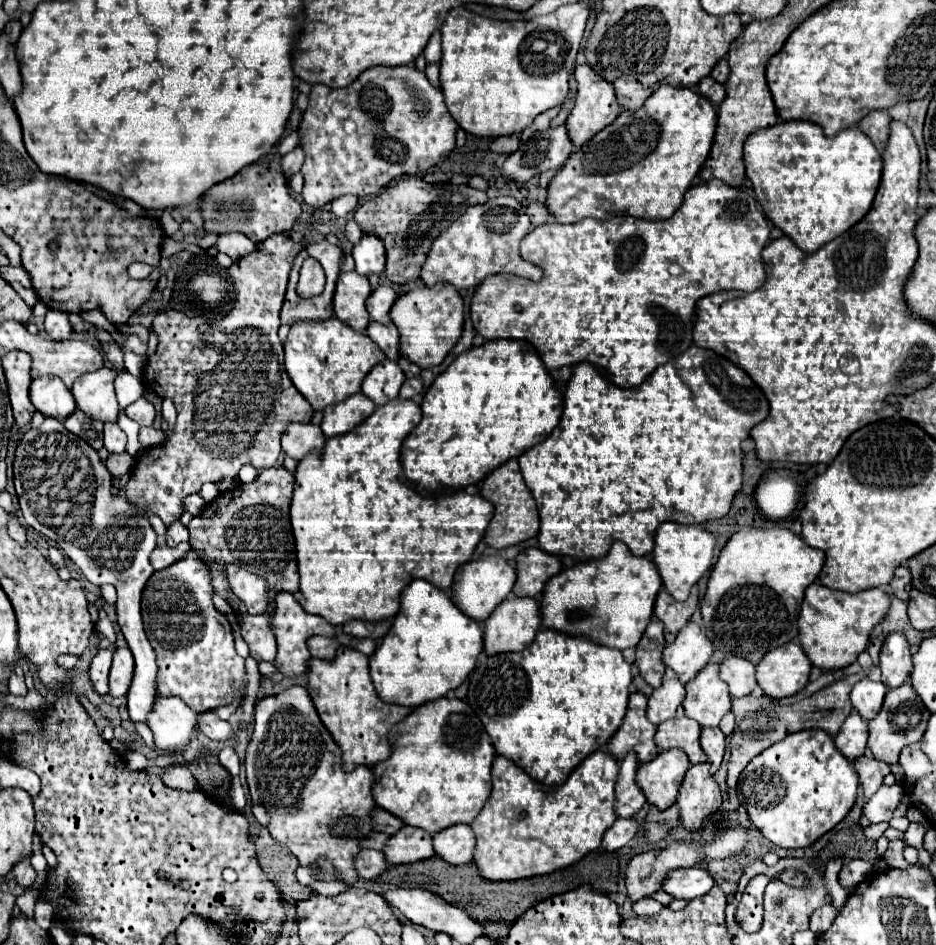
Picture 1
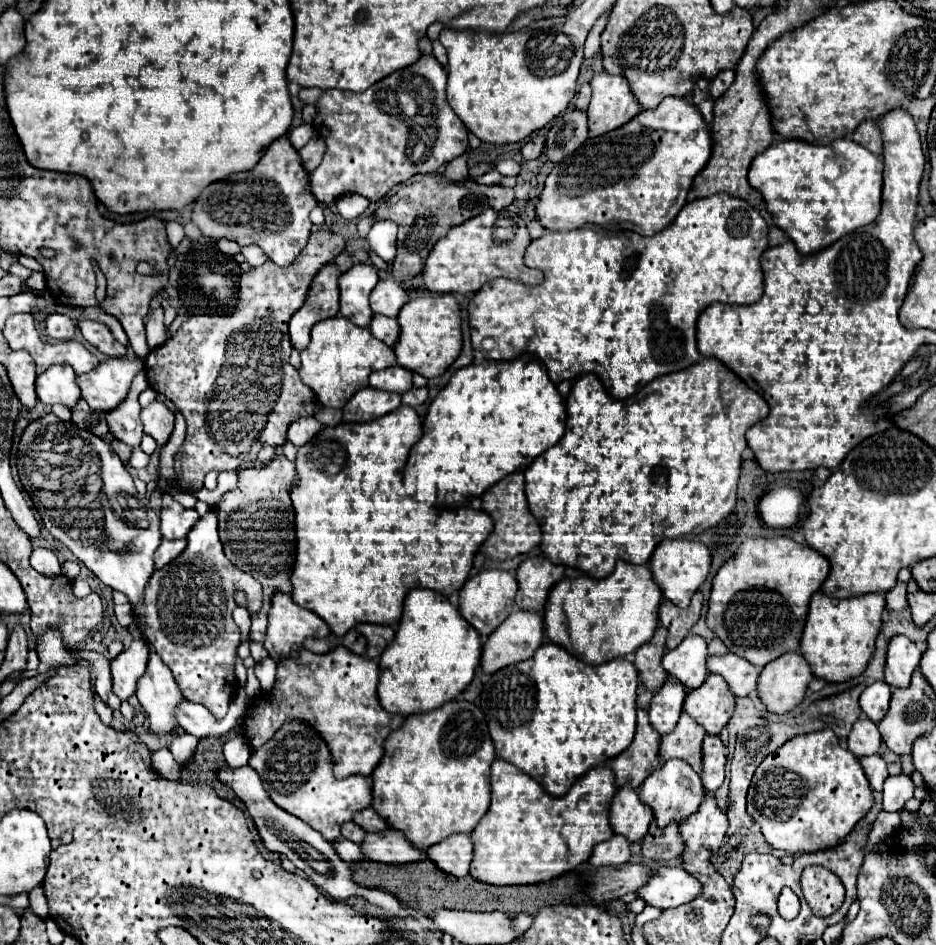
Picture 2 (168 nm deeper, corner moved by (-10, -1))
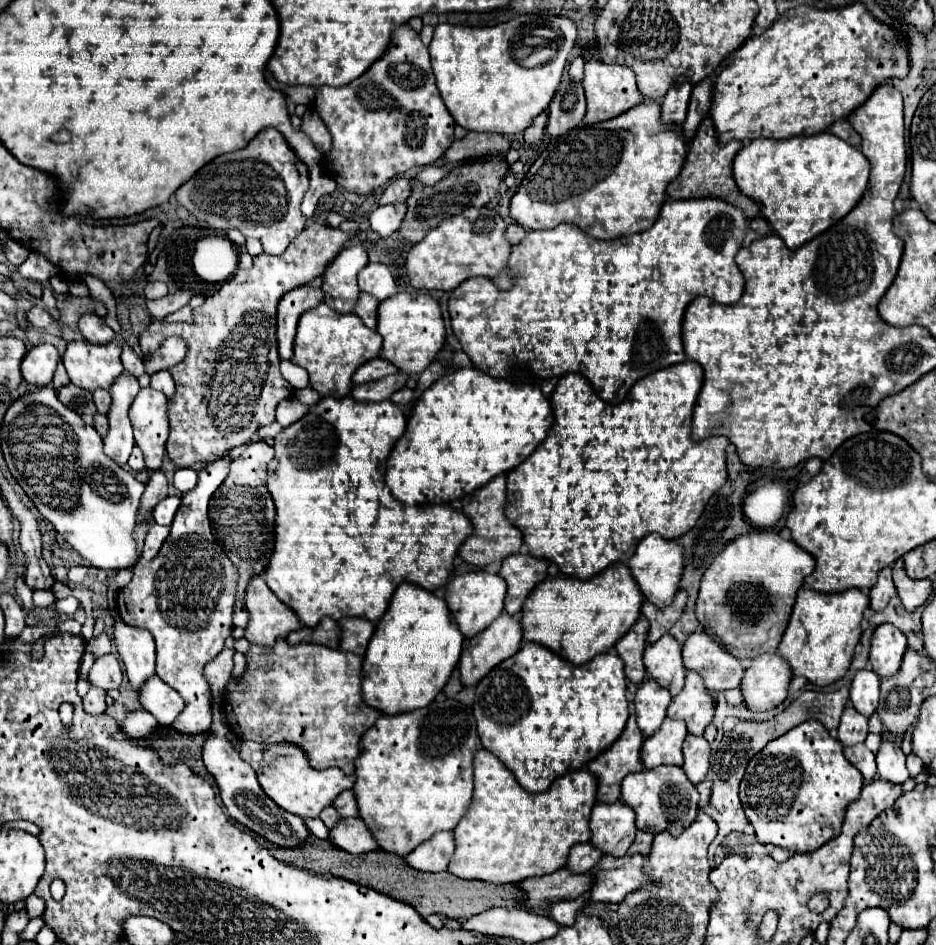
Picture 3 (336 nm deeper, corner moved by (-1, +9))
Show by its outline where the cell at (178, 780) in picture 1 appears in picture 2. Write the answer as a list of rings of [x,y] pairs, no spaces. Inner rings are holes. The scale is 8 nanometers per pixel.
[[[160,748],[160,750],[152,752],[150,760],[152,760],[152,766],[154,766],[162,776],[166,776],[168,780],[174,780],[174,782],[176,782],[176,776],[180,774],[180,764],[172,758],[172,754],[170,754],[168,748]]]

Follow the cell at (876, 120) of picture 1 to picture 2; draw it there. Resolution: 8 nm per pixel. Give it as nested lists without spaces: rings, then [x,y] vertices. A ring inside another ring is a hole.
[[[866,120],[864,124],[860,124],[854,134],[852,134],[852,140],[860,146],[864,146],[866,150],[870,150],[872,154],[880,156],[882,154],[882,136],[880,136],[880,130],[876,126],[874,120]]]

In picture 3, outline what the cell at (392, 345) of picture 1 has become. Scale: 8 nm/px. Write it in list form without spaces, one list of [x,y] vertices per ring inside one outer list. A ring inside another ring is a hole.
[[[361,294],[359,302],[355,306],[355,314],[363,320],[363,324],[371,330],[377,328],[377,308],[379,308],[379,300],[375,296],[369,294]]]

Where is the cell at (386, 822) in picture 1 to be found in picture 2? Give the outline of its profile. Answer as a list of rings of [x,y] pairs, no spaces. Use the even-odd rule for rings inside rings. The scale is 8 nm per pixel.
[[[364,808],[360,812],[354,814],[354,822],[364,830],[364,832],[380,832],[384,828],[388,828],[388,824],[372,810],[372,808]]]

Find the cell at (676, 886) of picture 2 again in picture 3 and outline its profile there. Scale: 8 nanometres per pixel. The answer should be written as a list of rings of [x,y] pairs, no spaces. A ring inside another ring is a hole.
[[[625,854],[625,856],[603,856],[593,868],[595,884],[591,888],[593,902],[621,902],[627,894],[653,886],[655,880],[643,870],[647,856]]]

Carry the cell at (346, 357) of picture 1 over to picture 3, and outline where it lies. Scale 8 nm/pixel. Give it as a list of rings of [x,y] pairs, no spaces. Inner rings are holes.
[[[319,304],[313,310],[307,310],[299,318],[297,338],[295,338],[293,364],[303,366],[309,372],[309,386],[321,396],[343,398],[351,392],[355,370],[377,358],[381,352],[381,336],[375,330],[369,330],[357,314],[339,314],[327,304]]]

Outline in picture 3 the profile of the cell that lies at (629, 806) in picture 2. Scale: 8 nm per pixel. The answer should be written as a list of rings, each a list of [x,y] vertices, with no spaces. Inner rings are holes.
[[[621,800],[613,804],[597,802],[591,812],[591,844],[603,854],[621,856],[635,840],[635,812]]]

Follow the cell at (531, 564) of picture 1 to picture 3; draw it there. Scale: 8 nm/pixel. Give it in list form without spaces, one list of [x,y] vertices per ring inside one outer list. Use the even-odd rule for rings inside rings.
[[[511,554],[503,560],[499,574],[507,582],[505,610],[509,614],[521,616],[527,594],[547,576],[547,568],[549,562],[545,558],[535,558],[531,554]]]

